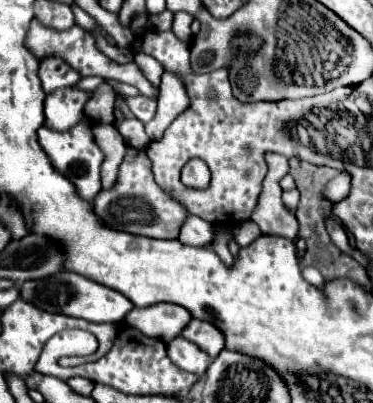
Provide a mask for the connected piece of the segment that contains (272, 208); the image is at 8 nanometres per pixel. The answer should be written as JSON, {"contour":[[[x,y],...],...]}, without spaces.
{"contour":[[[271,153],[271,155],[267,155],[267,165],[269,165],[269,173],[263,181],[263,191],[251,213],[251,219],[259,225],[261,233],[295,239],[299,233],[299,221],[293,213],[289,213],[283,207],[281,187],[279,187],[281,177],[287,175],[289,161],[283,155]]]}

